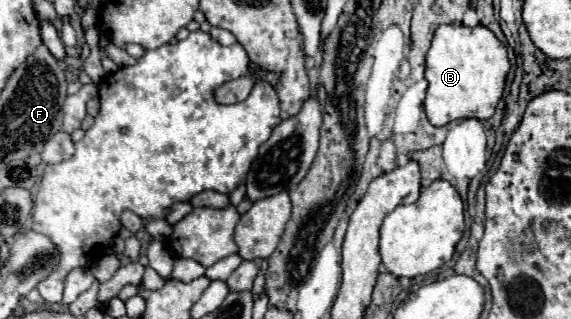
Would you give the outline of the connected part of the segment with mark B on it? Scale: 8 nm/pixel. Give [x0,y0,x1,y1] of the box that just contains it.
[426,24,510,126]

